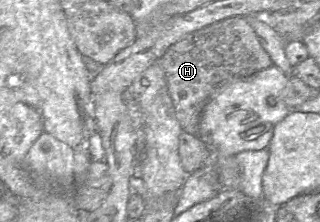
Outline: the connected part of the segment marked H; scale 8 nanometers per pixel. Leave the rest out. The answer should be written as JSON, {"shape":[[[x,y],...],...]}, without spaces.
{"shape":[[[241,16],[214,22],[188,34],[171,45],[157,62],[165,73],[182,131],[195,135],[198,135],[202,111],[219,84],[252,76],[273,65],[246,17]]]}

